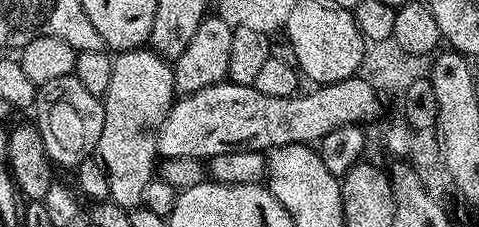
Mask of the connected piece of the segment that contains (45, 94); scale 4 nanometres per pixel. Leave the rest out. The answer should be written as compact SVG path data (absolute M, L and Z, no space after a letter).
M70 75L63 79L51 79L51 83L39 86L36 113L37 130L39 135L43 135L43 147L47 147L47 155L54 166L75 167L80 161L94 156L99 135L103 135L105 106L102 98L91 95L77 77Z

